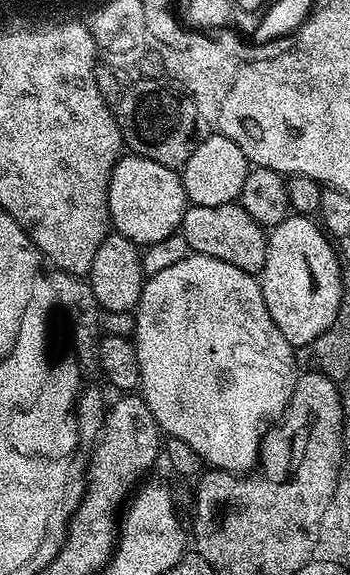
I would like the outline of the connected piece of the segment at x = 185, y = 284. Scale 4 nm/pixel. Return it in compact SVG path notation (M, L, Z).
M191 253L185 259L181 259L181 263L173 263L173 267L168 267L166 271L157 271L157 275L144 280L141 299L133 312L135 315L133 340L137 351L137 363L141 367L139 389L149 411L153 411L153 419L157 419L160 430L167 437L185 439L185 443L189 443L189 447L193 447L193 451L197 451L197 455L201 455L204 466L212 469L224 469L226 473L236 475L250 474L256 468L254 465L258 461L260 464L261 446L264 444L271 426L283 416L285 407L293 395L297 376L296 350L285 339L285 335L281 335L277 323L273 323L273 319L265 307L262 284L252 274L241 271L241 267L233 267L233 263L225 263L221 259L213 259L209 255Z

